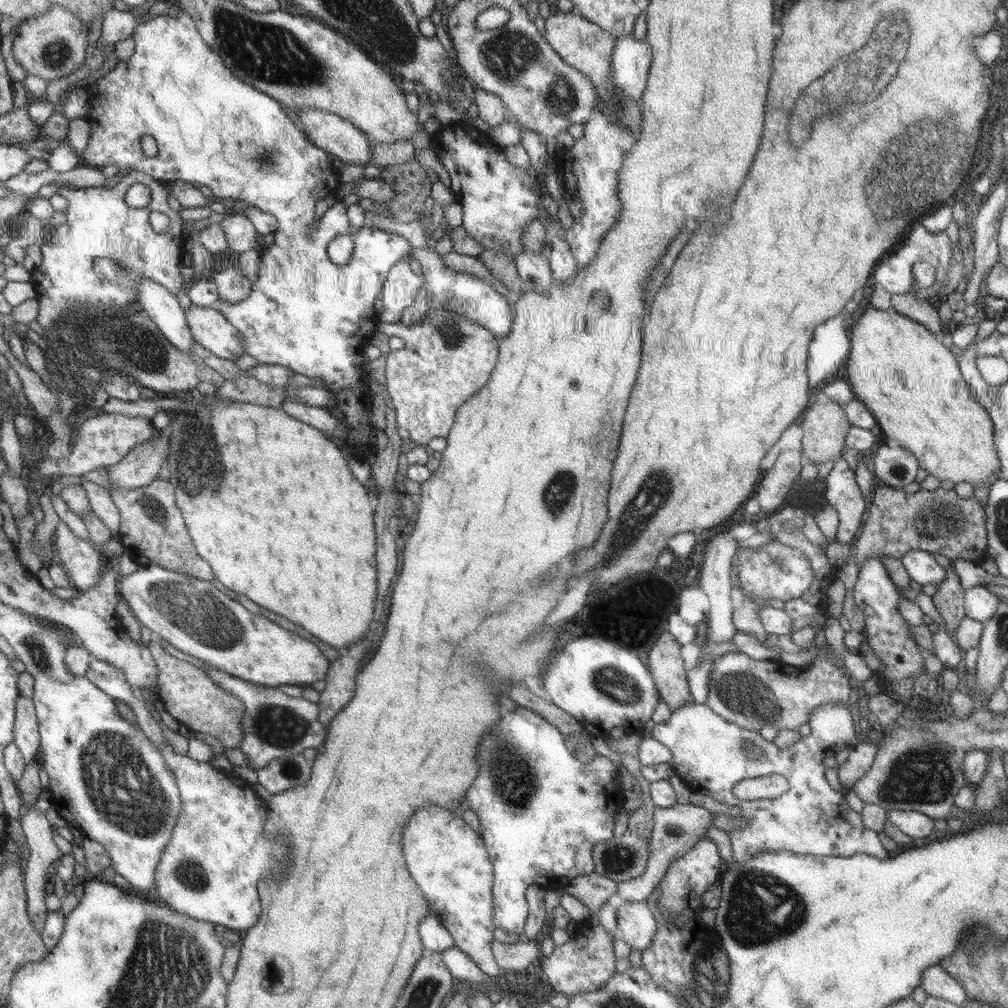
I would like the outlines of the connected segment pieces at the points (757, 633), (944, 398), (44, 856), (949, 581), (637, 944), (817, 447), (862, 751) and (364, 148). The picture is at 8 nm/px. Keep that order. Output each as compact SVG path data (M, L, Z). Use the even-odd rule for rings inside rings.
M772 541L757 548L739 547L734 555L733 576L740 582L742 590L742 604L734 611L734 625L736 632L754 635L759 641L766 643L768 634L760 621L760 610L770 607L770 600L782 600L784 603L800 598L810 582L812 582L812 570L808 566L806 554L778 541ZM780 563L780 568L774 566Z
M868 308L848 336L850 352L844 363L843 379L852 386L856 399L872 412L880 430L892 444L912 453L921 468L940 481L968 482L978 488L998 479L1001 464L994 445L992 420L975 400L970 384L959 370L959 361L932 332L896 310L892 314L887 310Z
M36 802L30 803L26 807L24 816L20 819L23 826L24 836L28 843L28 850L23 858L23 870L26 877L26 890L28 900L29 917L32 917L33 924L37 930L41 930L44 926L47 913L45 898L47 896L47 882L52 873L52 867L63 856L63 853L57 848L52 834L54 827L46 819L44 813L36 809Z
M945 571L944 581L938 585L938 592L932 596L932 601L939 611L948 630L948 634L956 644L956 628L966 616L964 608L964 588L960 585L960 577L956 571Z
M632 902L617 910L617 936L624 939L632 950L645 951L652 944L658 924L652 908L643 902Z
M836 402L812 404L799 426L804 431L802 455L807 462L835 462L842 457L851 424Z
M878 742L857 743L850 747L848 759L838 768L838 778L844 788L850 788L858 779L865 776L873 765Z
M304 108L296 114L300 117L300 128L318 148L330 152L344 164L367 166L371 162L372 140L351 121L316 108Z

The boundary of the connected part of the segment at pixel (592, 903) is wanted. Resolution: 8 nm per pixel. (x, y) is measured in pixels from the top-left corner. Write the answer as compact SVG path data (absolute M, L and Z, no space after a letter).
M592 873L572 879L564 891L580 900L591 911L590 918L593 918L600 907L618 893L617 884L610 878Z

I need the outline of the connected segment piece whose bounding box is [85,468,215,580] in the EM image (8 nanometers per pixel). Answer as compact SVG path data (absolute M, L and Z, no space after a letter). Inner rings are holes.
M96 468L85 476L90 482L108 490L120 511L119 541L137 565L142 567L160 565L200 580L215 578L214 569L199 555L195 542L190 538L191 533L187 528L186 518L178 510L178 502L175 500L175 485L170 481L158 478L142 488L114 490L108 480L107 468Z

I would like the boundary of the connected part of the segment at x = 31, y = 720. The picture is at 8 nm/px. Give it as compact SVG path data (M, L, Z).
M21 696L17 708L17 729L15 742L24 753L24 762L30 763L37 758L41 745L39 722L35 712L35 704L30 698Z

